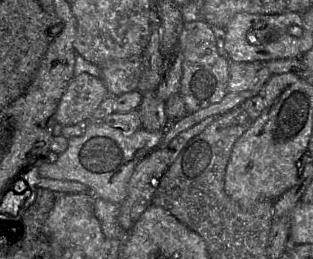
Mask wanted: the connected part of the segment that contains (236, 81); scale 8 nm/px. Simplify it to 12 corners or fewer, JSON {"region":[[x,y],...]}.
{"region":[[230,61],[228,93],[262,93],[271,73],[262,61]]}

